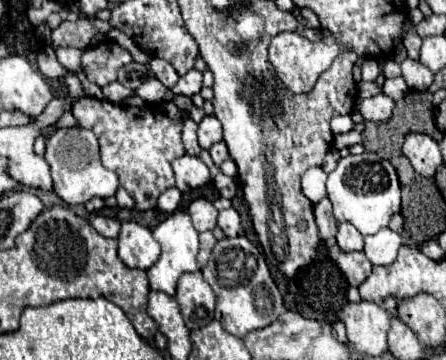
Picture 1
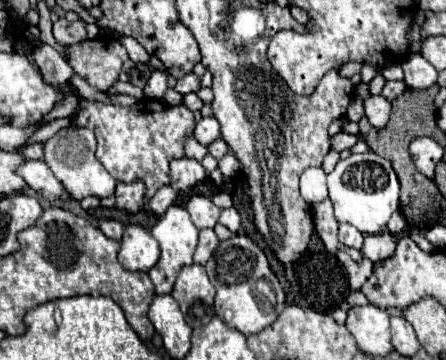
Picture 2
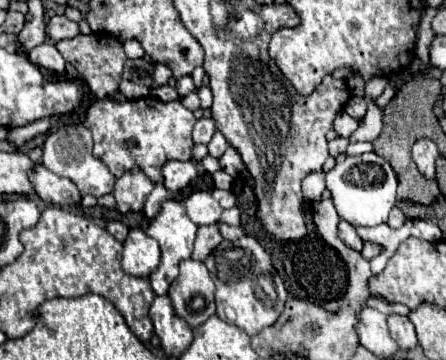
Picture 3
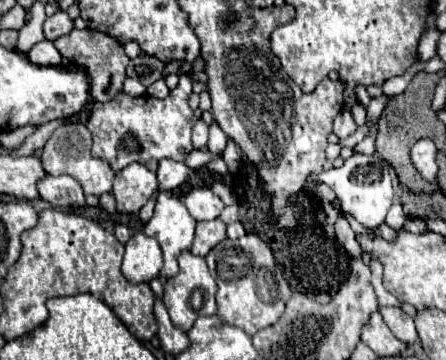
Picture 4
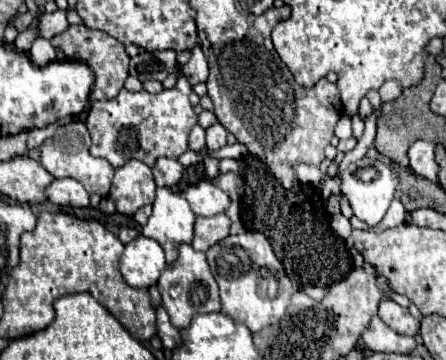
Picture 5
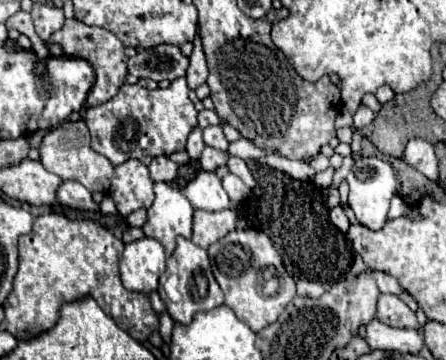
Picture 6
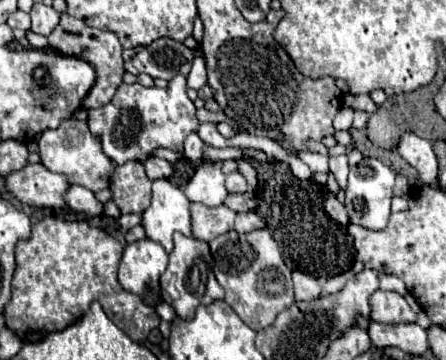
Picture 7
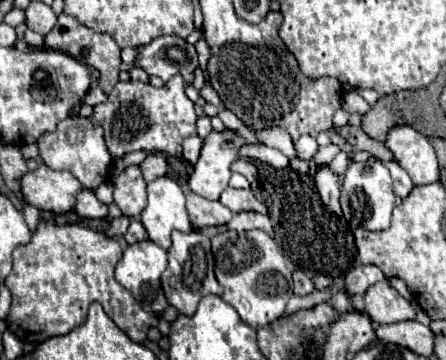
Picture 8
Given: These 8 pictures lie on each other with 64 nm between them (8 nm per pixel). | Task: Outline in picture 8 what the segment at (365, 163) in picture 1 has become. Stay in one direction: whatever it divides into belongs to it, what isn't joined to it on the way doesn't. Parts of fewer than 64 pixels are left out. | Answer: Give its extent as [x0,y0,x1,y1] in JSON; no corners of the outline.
[340,160,394,230]

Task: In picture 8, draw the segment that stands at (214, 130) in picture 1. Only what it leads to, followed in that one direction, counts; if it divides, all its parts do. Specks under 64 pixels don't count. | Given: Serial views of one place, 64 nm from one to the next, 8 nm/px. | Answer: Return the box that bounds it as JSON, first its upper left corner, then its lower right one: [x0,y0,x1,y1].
[182,136,202,164]

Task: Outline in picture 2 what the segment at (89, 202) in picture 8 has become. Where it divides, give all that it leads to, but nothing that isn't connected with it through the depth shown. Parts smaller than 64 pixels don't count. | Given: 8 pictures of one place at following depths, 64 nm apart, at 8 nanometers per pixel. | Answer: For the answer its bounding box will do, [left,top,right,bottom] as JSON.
[16,158,68,200]

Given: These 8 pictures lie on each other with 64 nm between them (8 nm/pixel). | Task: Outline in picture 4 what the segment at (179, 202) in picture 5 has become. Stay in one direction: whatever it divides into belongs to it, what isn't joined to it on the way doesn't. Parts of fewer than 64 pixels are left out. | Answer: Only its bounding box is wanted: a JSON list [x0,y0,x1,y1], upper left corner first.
[144,192,196,298]

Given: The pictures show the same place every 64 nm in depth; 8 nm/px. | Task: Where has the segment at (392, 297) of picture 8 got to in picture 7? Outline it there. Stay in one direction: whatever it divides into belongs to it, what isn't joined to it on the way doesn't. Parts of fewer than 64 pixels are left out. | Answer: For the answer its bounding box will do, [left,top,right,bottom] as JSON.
[370,290,416,324]

